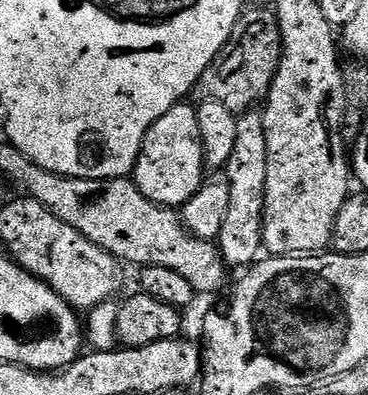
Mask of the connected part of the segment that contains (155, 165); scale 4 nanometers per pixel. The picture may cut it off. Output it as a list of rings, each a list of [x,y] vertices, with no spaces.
[[[179,103],[172,111],[164,111],[144,135],[138,161],[134,165],[132,180],[134,186],[152,203],[167,207],[180,207],[188,203],[200,191],[207,176],[205,143],[198,118],[198,110],[190,103]]]

